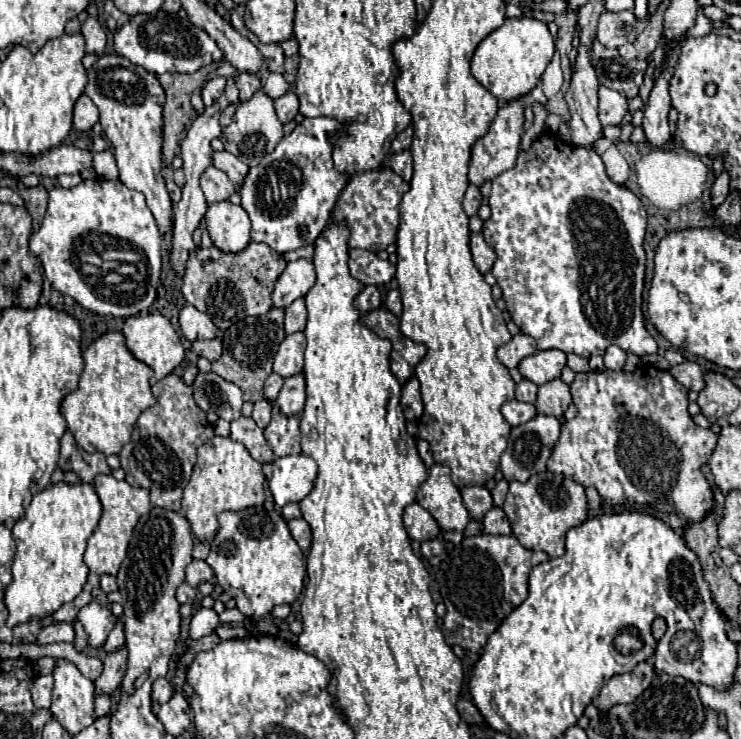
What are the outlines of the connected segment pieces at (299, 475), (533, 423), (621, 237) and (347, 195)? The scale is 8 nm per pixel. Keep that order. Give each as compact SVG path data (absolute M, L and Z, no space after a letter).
M299 453L299 455L285 455L273 461L273 475L269 479L269 491L279 507L289 501L299 503L303 497L309 495L317 477L317 463Z
M535 415L535 419L523 423L523 425L517 425L511 429L511 435L509 435L509 443L507 443L507 449L505 453L501 455L501 471L503 471L503 477L507 481L527 481L531 475L539 473L539 471L545 471L545 463L553 451L553 445L557 443L559 439L559 429L561 429L561 423L557 417L551 417L551 415Z
M543 133L539 139L531 143L529 149L521 149L517 163L513 169L505 171L503 175L493 179L493 193L489 197L489 207L491 207L491 217L483 225L483 237L487 243L495 249L497 261L491 269L493 277L497 279L497 285L503 291L503 299L507 303L507 311L511 313L513 323L525 333L531 335L537 341L539 349L561 349L563 353L575 353L581 357L591 357L591 355L603 355L603 351L609 345L617 345L623 351L631 351L635 355L649 355L657 353L657 343L645 329L645 317L641 311L643 303L643 287L645 287L645 249L643 249L643 237L645 237L645 225L647 225L647 211L643 203L627 189L617 183L613 183L607 173L601 157L593 149L583 149L575 145L563 145L555 135Z
M383 167L379 171L367 171L363 175L353 175L347 187L343 189L333 211L335 219L347 221L347 225L351 227L349 247L367 249L373 253L387 249L387 245L391 245L397 239L399 207L407 191L409 191L409 183L399 179L399 175L395 175L389 167Z

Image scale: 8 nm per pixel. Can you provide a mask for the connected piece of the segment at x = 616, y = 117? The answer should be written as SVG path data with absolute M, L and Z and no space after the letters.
M599 87L599 121L603 127L617 125L627 113L627 99L607 87Z

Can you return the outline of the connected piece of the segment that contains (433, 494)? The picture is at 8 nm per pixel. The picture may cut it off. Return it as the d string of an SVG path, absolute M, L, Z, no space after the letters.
M433 463L425 485L421 485L421 491L417 493L417 503L435 517L443 531L463 531L469 523L469 513L459 489L451 481L451 469L447 465Z

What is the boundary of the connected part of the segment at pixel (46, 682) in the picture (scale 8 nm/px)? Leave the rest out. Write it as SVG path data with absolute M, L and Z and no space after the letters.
M41 675L35 679L31 695L33 695L33 703L37 709L49 709L51 691L53 691L53 677L51 675Z

